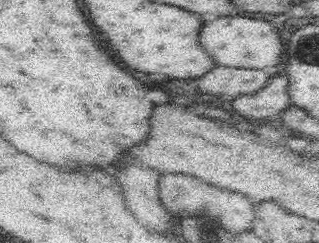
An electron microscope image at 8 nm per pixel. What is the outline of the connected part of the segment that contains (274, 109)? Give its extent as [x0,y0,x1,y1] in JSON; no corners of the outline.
[230,75,292,123]

